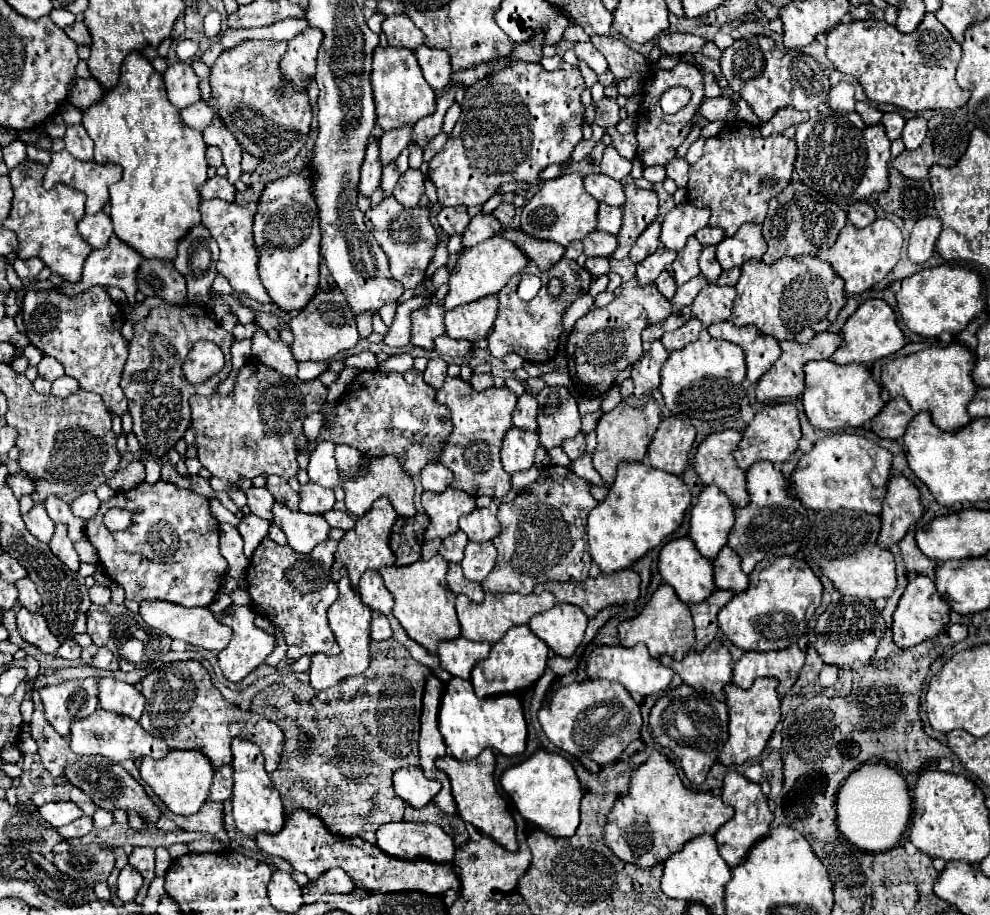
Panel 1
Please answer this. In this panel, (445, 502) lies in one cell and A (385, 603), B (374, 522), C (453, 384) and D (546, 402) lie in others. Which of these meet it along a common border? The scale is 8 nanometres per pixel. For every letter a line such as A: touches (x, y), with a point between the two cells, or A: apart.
A: apart
B: apart
C: touches (462, 491)
D: apart

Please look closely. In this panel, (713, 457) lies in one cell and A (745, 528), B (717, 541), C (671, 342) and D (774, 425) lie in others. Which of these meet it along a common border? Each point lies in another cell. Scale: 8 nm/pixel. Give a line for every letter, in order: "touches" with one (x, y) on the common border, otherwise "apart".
A: touches (747, 492)
B: touches (723, 493)
C: apart
D: touches (733, 454)

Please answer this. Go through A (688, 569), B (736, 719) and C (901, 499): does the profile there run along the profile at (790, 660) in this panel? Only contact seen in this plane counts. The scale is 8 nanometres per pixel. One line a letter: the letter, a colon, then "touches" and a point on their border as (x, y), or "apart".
A: apart
B: touches (755, 680)
C: apart

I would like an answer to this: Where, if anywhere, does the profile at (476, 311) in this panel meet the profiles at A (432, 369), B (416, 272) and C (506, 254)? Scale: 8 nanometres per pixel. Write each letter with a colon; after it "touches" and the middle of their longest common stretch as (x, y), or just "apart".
A: apart
B: apart
C: touches (470, 302)

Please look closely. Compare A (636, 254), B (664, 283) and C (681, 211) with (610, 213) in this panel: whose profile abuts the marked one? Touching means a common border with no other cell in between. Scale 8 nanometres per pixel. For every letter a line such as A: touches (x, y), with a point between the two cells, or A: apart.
A: apart
B: apart
C: apart

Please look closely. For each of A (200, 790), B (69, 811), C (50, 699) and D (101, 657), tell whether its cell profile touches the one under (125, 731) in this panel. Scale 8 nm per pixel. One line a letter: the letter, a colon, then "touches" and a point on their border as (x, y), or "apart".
A: touches (154, 757)
B: apart
C: touches (79, 718)
D: apart

